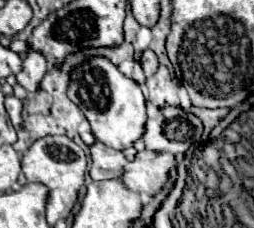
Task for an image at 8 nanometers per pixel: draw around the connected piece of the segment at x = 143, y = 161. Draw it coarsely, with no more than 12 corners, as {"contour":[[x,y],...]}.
{"contour":[[140,151],[124,185],[156,195],[176,167],[172,153]]}

